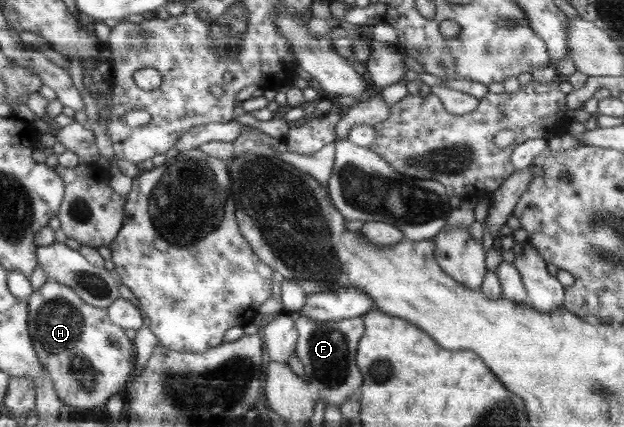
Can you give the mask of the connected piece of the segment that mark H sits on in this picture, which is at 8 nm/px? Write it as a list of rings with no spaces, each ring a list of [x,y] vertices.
[[[47,280],[37,291],[33,291],[29,299],[28,326],[29,335],[33,342],[34,352],[43,369],[49,371],[59,400],[73,410],[75,409],[104,409],[110,397],[124,393],[131,382],[134,370],[131,356],[133,341],[125,334],[121,326],[112,324],[107,317],[107,308],[95,308],[83,302],[69,286]]]

